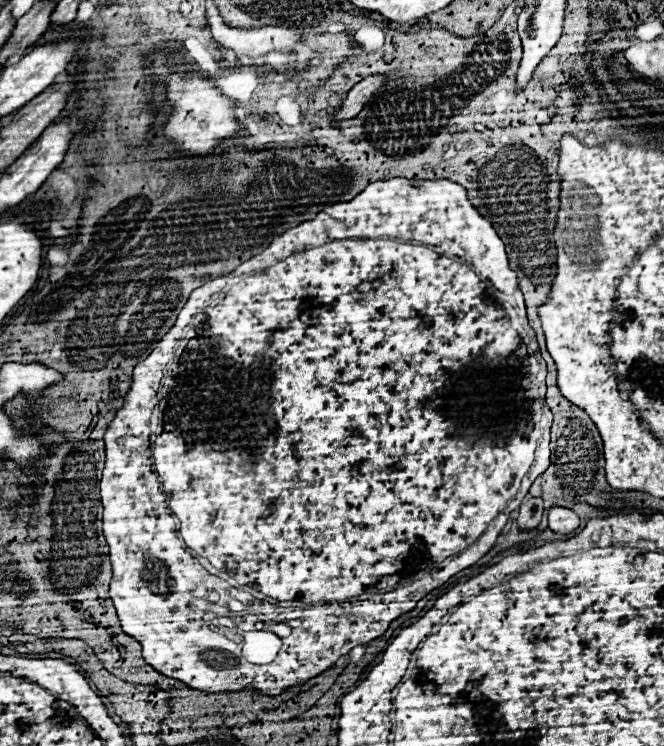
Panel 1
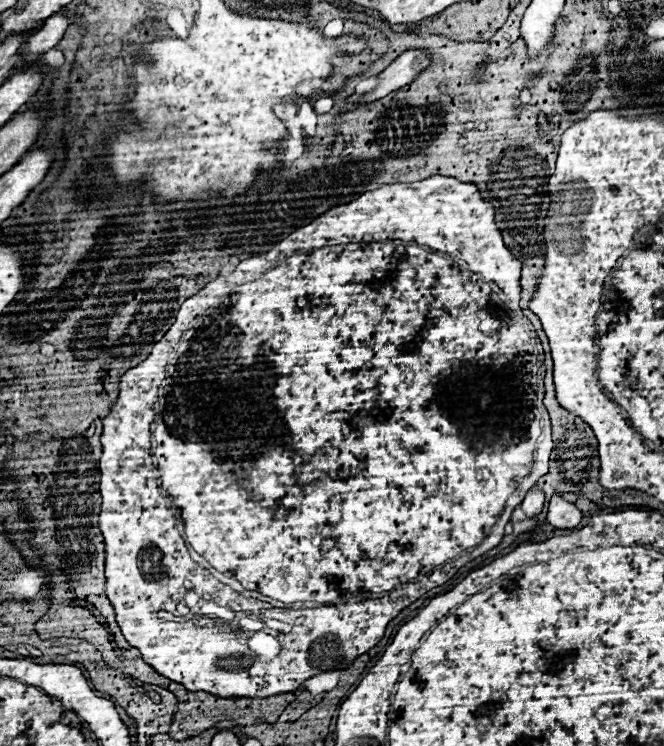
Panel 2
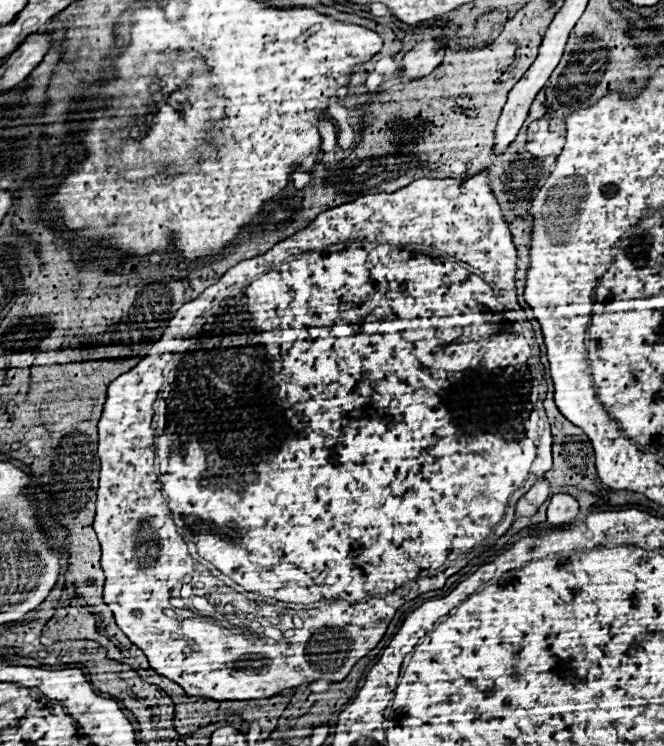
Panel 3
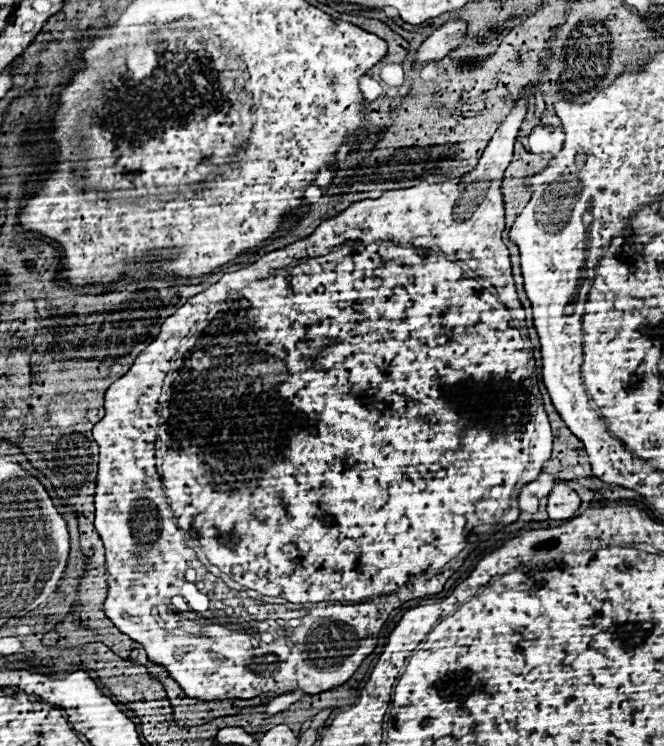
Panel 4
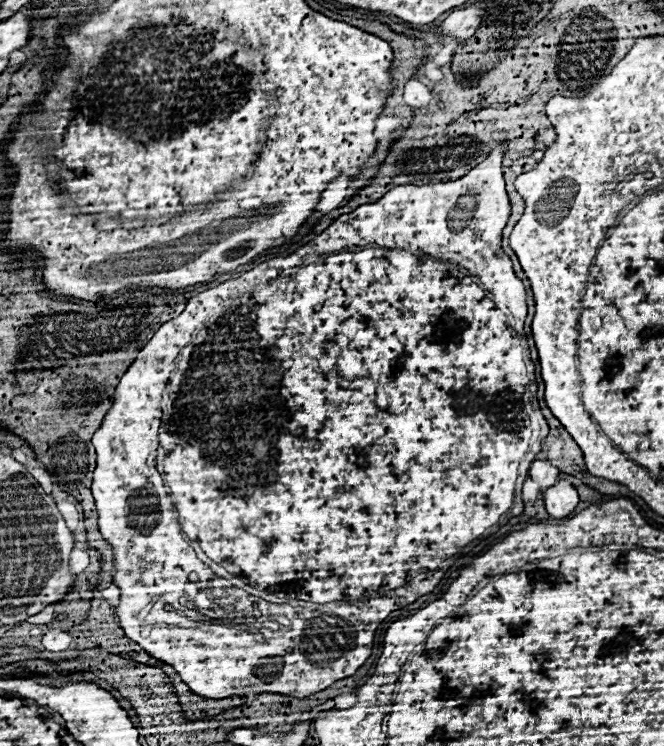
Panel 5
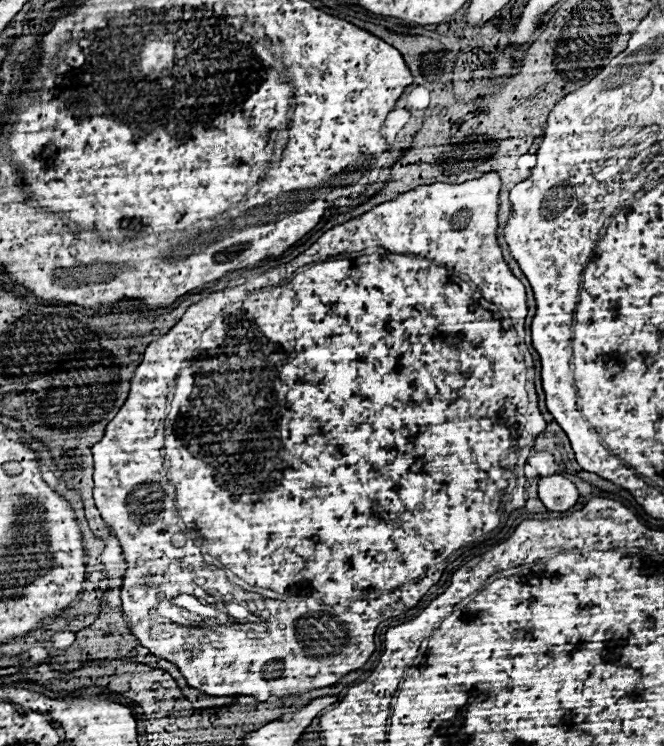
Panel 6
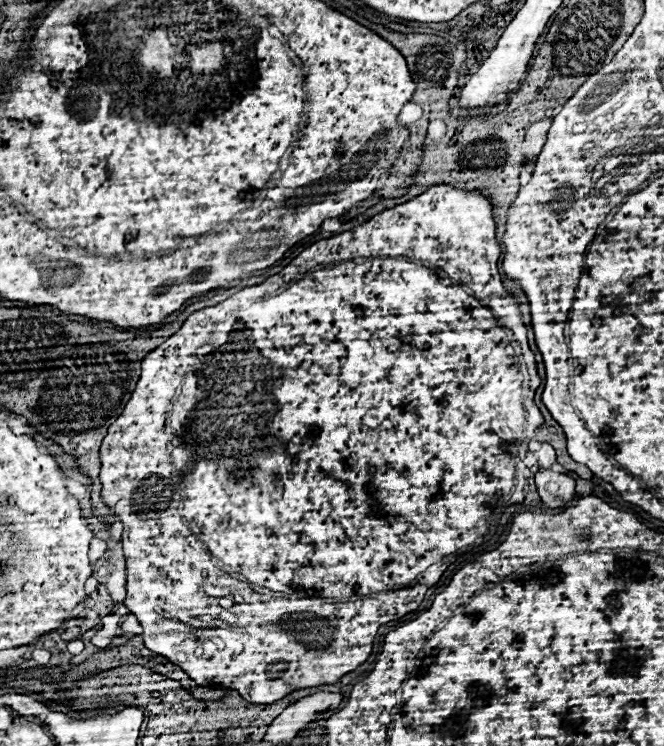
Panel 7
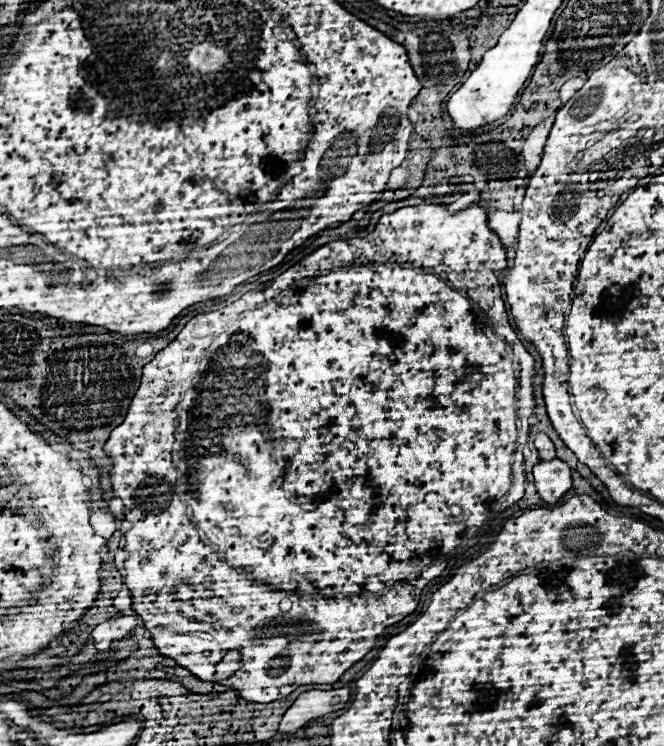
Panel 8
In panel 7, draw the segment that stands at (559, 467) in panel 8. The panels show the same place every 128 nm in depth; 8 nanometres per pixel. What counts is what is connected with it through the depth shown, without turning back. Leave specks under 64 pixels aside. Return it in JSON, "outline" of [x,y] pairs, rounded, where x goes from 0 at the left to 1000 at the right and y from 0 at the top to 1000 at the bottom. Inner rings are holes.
{"outline":[[[810,630],[807,651],[816,673],[828,681],[843,681],[864,668],[864,643],[831,630]]]}

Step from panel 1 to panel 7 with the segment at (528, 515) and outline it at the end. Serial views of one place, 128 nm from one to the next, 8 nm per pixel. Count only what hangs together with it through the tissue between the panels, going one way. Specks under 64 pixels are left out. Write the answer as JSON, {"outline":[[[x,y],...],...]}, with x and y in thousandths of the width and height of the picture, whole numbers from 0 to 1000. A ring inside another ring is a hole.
{"outline":[[[819,592],[816,601],[810,603],[810,622],[813,622],[813,627],[830,627],[834,621],[837,621],[837,606],[828,595]]]}

